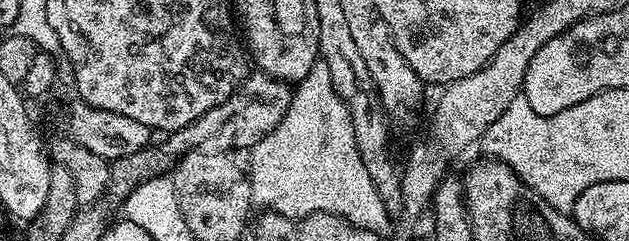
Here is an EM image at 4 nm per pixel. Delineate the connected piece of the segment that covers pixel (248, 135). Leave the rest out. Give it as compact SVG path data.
M259 71L249 72L243 83L218 107L206 111L194 123L190 123L181 129L173 129L167 134L168 137L160 146L156 143L149 144L142 151L134 151L134 155L126 155L122 159L111 162L108 170L107 200L122 203L130 195L134 187L141 185L152 177L167 174L175 169L176 162L188 153L207 150L215 141L221 141L223 148L228 151L232 149L244 149L250 151L270 131L282 123L286 111L292 102L293 86L287 81L280 81L277 77L270 77Z

